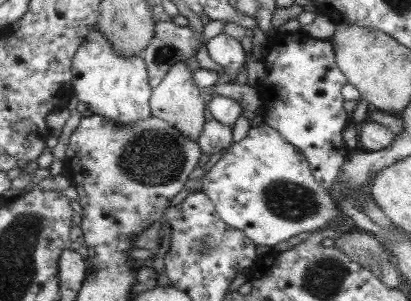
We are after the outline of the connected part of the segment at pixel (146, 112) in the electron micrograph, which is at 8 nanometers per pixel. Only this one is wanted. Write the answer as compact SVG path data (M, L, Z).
M93 29L86 35L86 41L79 46L74 59L70 62L73 78L71 87L74 96L85 104L92 115L99 115L117 122L118 126L128 126L132 122L151 117L149 72L141 56L119 57L111 48L110 40L102 32Z

